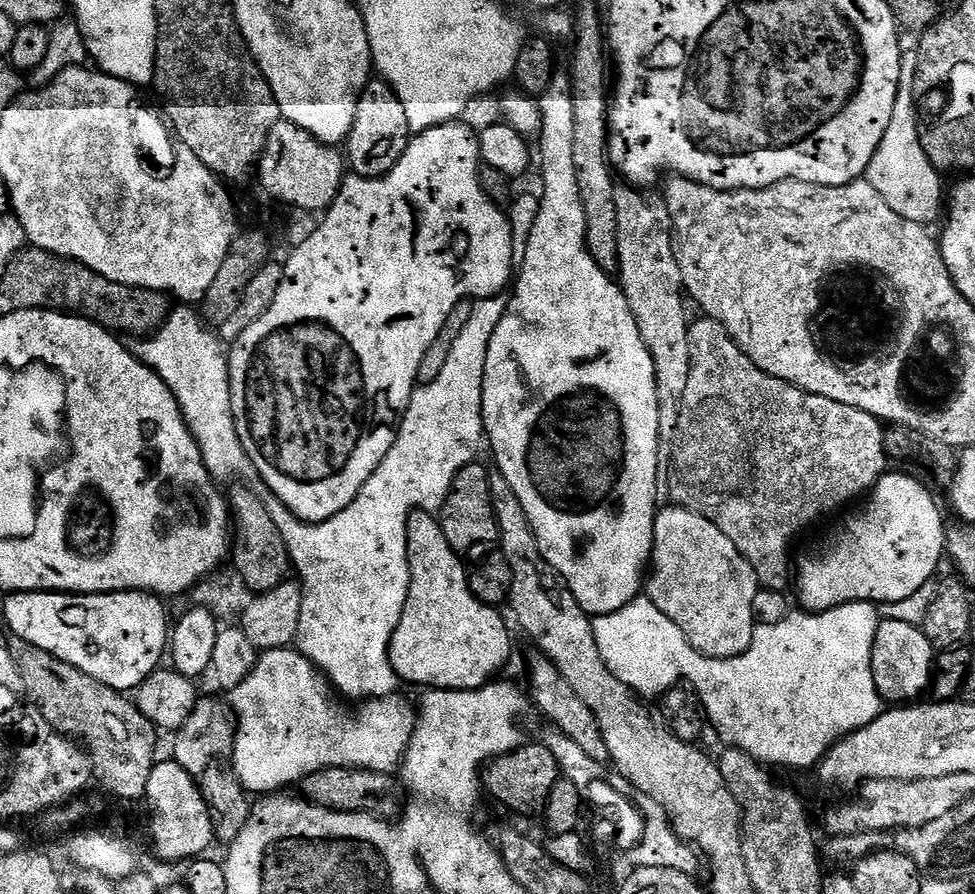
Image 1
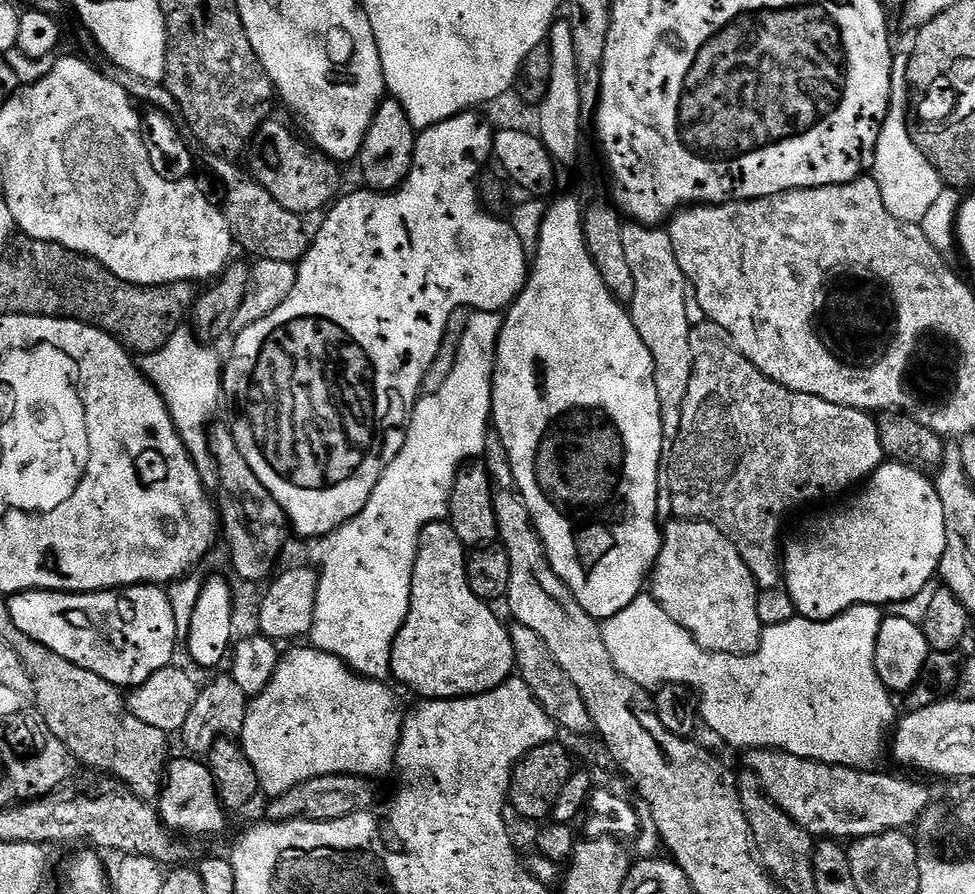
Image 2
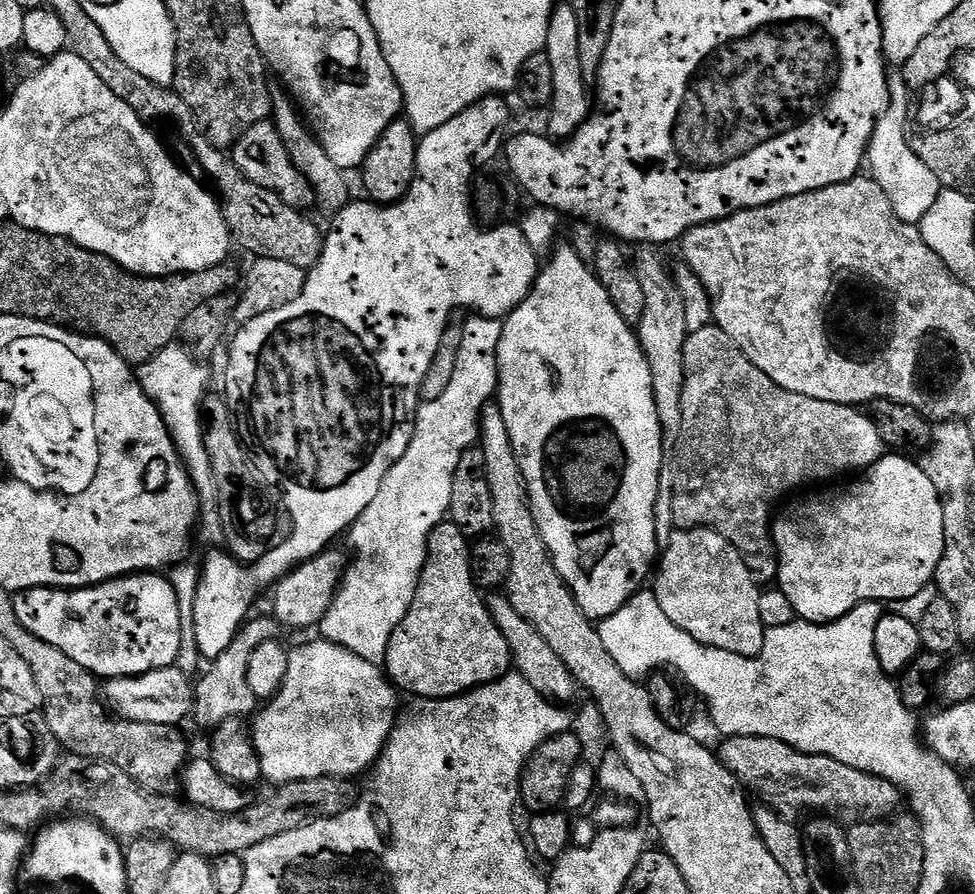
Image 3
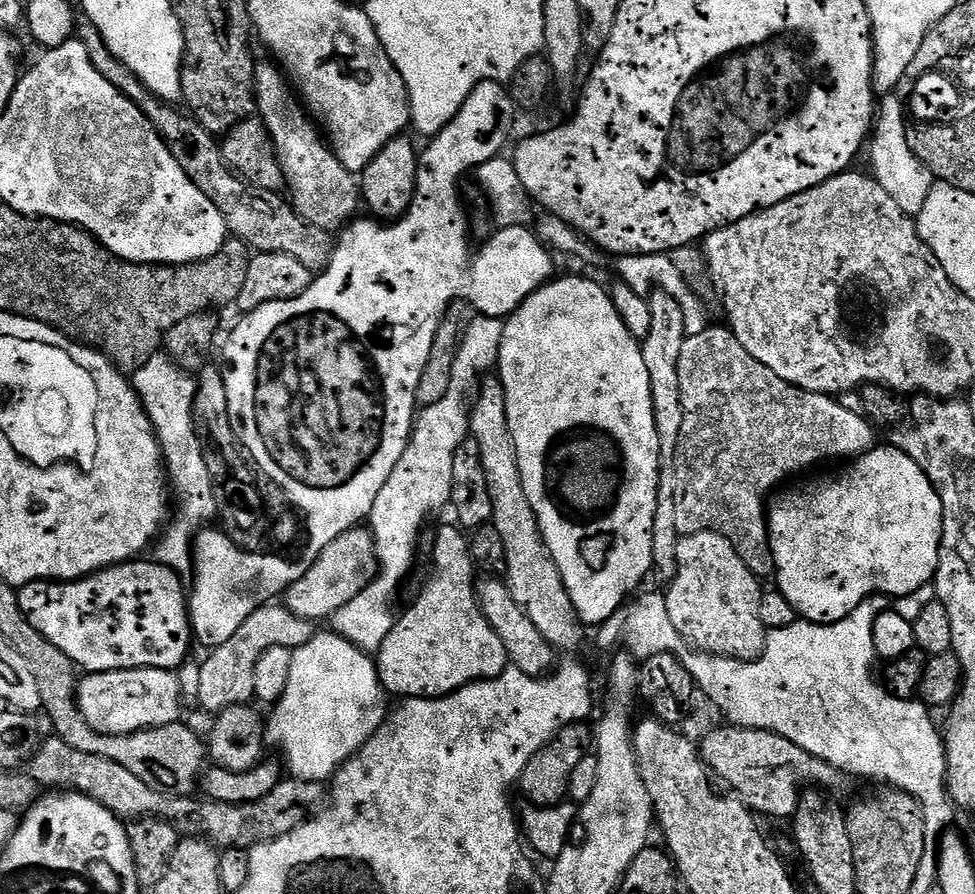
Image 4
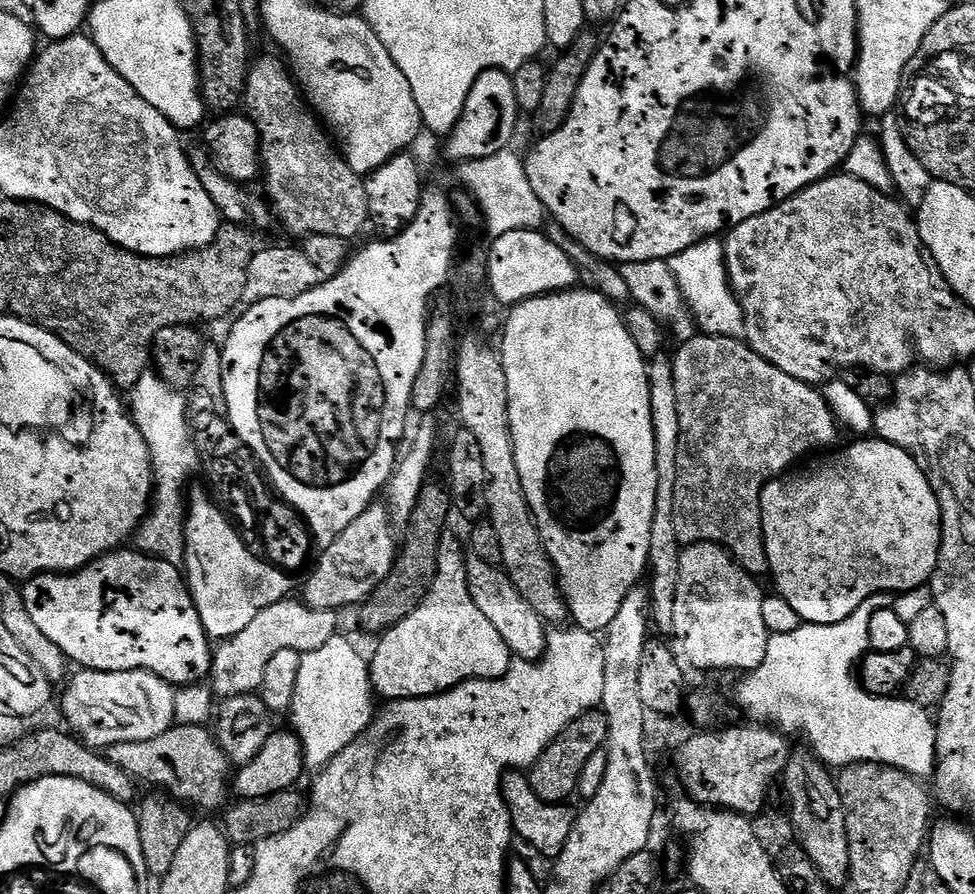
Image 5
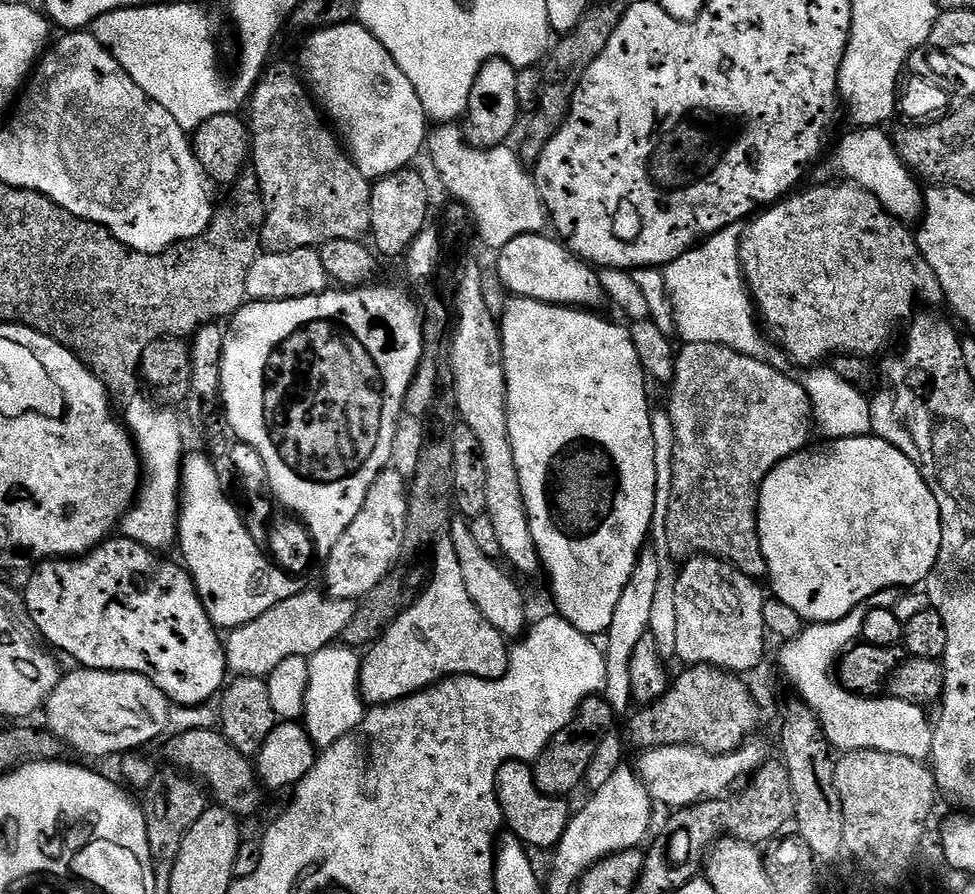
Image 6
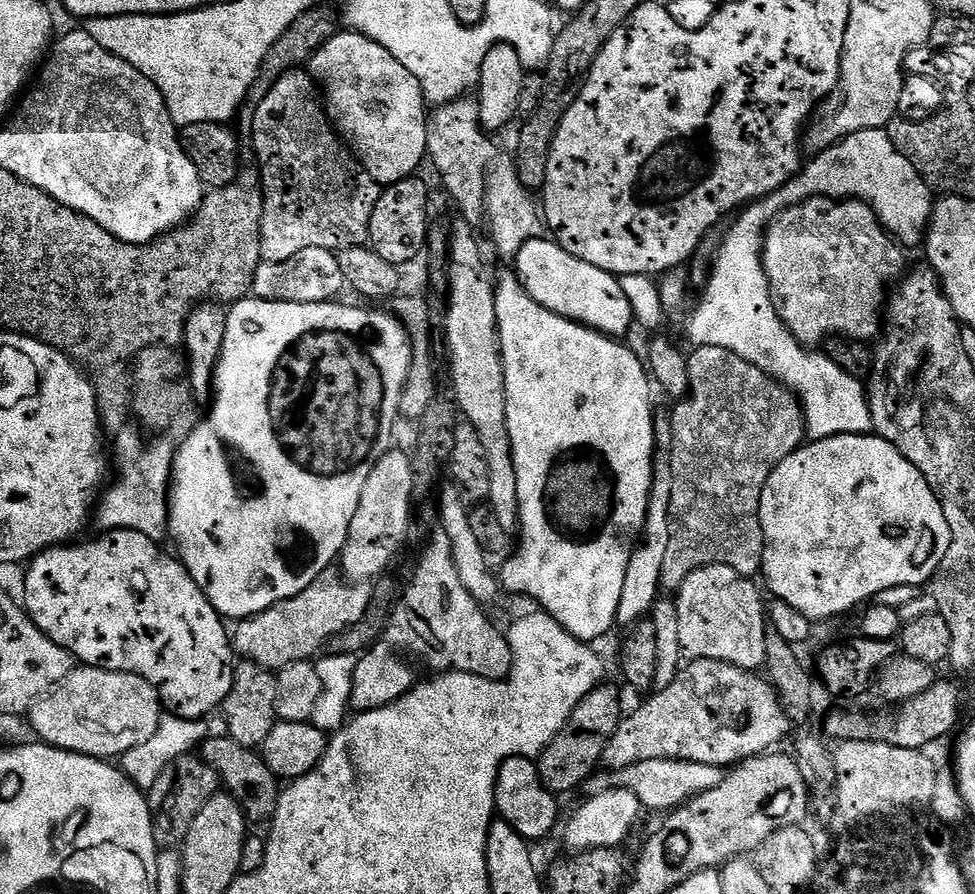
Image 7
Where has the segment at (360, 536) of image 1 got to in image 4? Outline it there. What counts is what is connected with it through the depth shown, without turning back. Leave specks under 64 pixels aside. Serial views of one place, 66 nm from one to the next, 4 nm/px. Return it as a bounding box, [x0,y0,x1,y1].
[330,314,505,654]

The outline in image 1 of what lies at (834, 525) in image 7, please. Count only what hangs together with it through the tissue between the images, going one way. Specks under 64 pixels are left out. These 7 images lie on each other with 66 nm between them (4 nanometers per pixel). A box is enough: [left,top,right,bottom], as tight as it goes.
[794,470,946,612]

